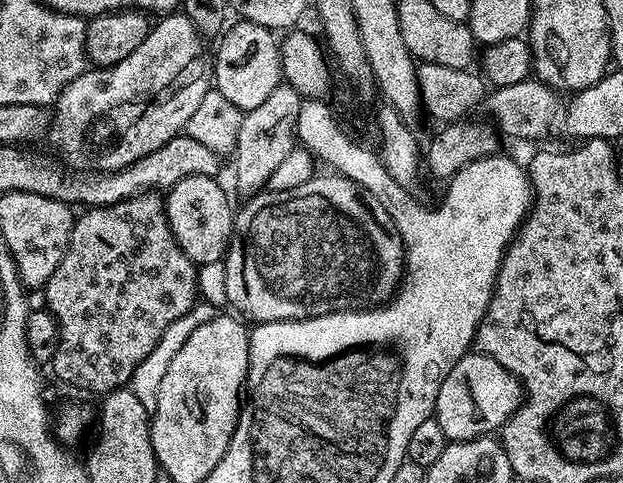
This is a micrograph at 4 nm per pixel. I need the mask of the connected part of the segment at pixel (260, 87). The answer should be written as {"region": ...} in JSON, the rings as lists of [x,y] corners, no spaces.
{"region":[[[252,21],[236,22],[218,38],[219,50],[213,53],[213,85],[233,107],[246,111],[265,103],[265,98],[284,80],[282,55],[280,42],[272,30]]]}

